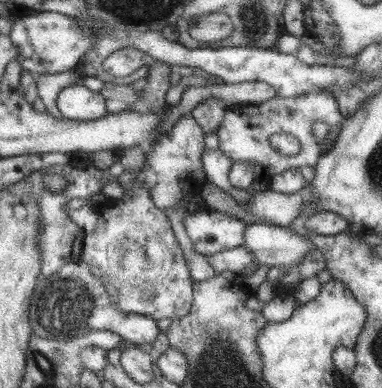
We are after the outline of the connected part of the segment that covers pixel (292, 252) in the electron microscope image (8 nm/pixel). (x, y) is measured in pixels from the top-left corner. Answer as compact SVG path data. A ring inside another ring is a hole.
M253 223L246 226L245 242L243 244L252 254L252 258L260 265L277 268L292 268L300 262L307 253L315 249L315 244L305 236L299 236L291 227L275 226L271 223Z

